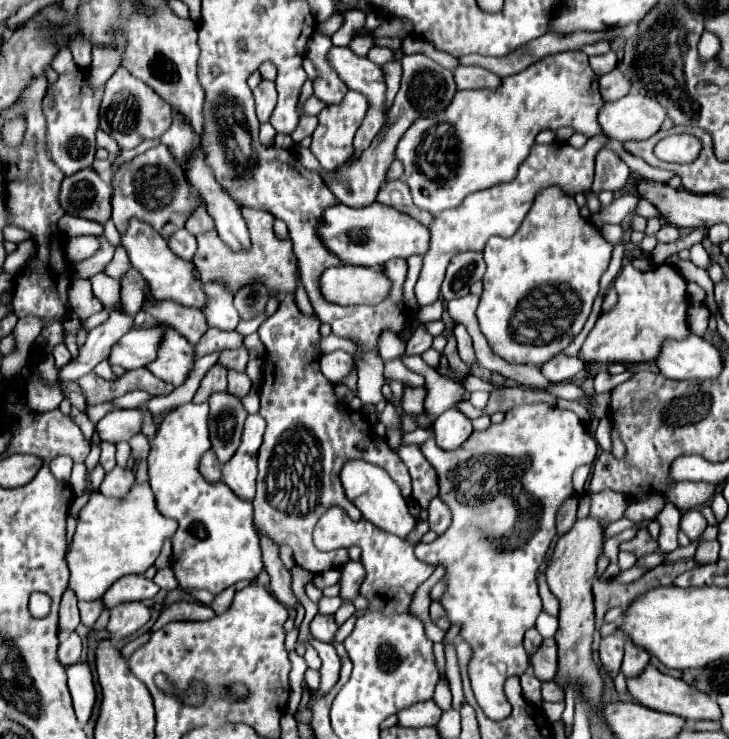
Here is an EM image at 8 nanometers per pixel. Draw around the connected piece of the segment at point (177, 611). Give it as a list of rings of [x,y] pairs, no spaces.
[[[182,600],[182,602],[176,602],[176,604],[164,608],[152,630],[158,630],[172,620],[210,620],[212,616],[216,616],[216,612],[210,606]]]

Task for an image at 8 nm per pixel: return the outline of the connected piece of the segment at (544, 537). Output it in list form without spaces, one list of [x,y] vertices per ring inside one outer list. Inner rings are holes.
[[[524,404],[524,406],[516,406],[512,408],[510,412],[506,412],[506,418],[502,424],[492,424],[488,430],[482,430],[482,432],[472,432],[472,436],[456,450],[452,452],[446,452],[446,450],[440,450],[436,446],[436,442],[432,438],[428,438],[422,446],[420,446],[424,458],[432,464],[432,468],[438,472],[438,484],[440,484],[440,498],[446,500],[446,504],[450,504],[452,508],[452,524],[450,528],[438,536],[432,544],[416,544],[416,556],[428,564],[444,564],[446,566],[446,576],[444,580],[448,582],[448,590],[444,592],[444,596],[440,598],[442,606],[446,608],[446,614],[450,618],[452,624],[462,624],[462,630],[460,630],[460,636],[472,646],[474,650],[474,658],[470,662],[470,680],[472,680],[472,688],[474,688],[474,694],[476,694],[476,700],[478,704],[482,706],[482,710],[486,712],[488,718],[492,720],[504,720],[512,706],[510,702],[506,700],[506,694],[504,694],[504,682],[510,678],[510,676],[520,676],[528,670],[528,654],[526,650],[522,648],[522,638],[524,638],[524,632],[528,628],[532,628],[536,624],[536,618],[542,610],[542,600],[538,596],[538,584],[536,584],[536,570],[540,568],[540,564],[544,562],[544,556],[546,556],[546,550],[552,542],[552,538],[556,536],[556,512],[560,510],[560,506],[574,494],[574,488],[572,488],[572,474],[574,470],[580,466],[580,464],[590,464],[594,462],[596,458],[596,450],[598,450],[598,444],[596,440],[584,430],[582,422],[578,420],[578,416],[570,410],[560,410],[558,406],[548,406],[548,404]]]

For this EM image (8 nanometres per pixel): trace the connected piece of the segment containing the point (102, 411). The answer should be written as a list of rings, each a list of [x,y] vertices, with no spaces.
[[[109,402],[88,406],[87,415],[94,424],[97,424],[107,413],[112,411],[114,408],[115,407]]]

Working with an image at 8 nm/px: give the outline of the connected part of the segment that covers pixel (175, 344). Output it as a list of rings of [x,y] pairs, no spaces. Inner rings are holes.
[[[146,320],[142,326],[132,326],[132,328],[154,328],[154,326],[158,326],[164,332],[164,336],[158,346],[156,360],[148,364],[146,368],[160,380],[180,386],[194,364],[192,346],[172,326],[162,324],[162,322]]]

